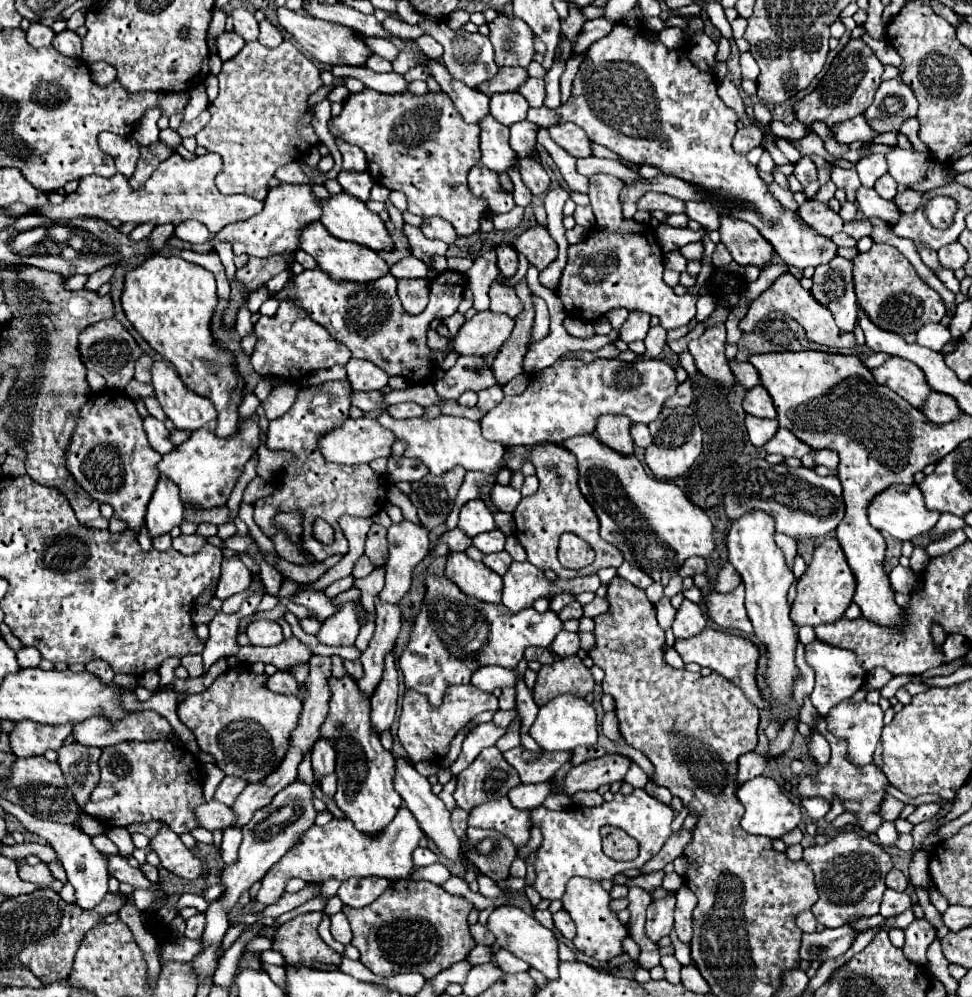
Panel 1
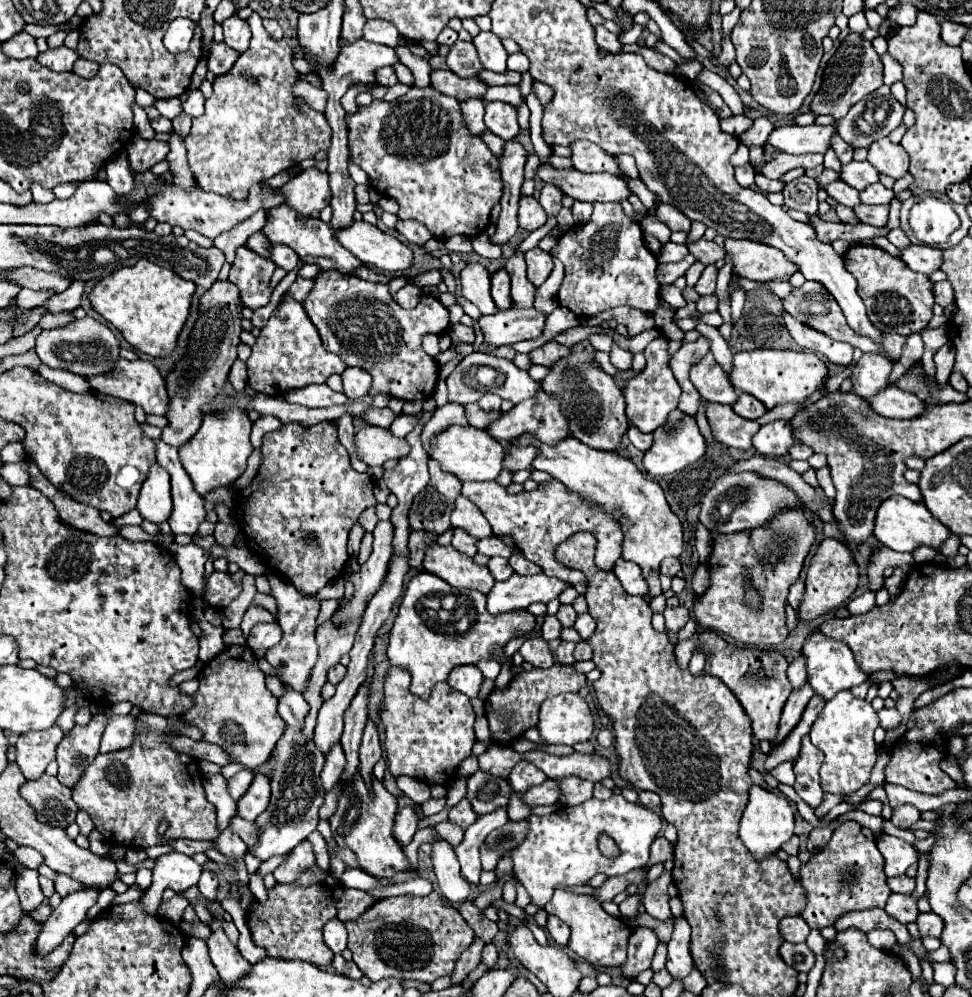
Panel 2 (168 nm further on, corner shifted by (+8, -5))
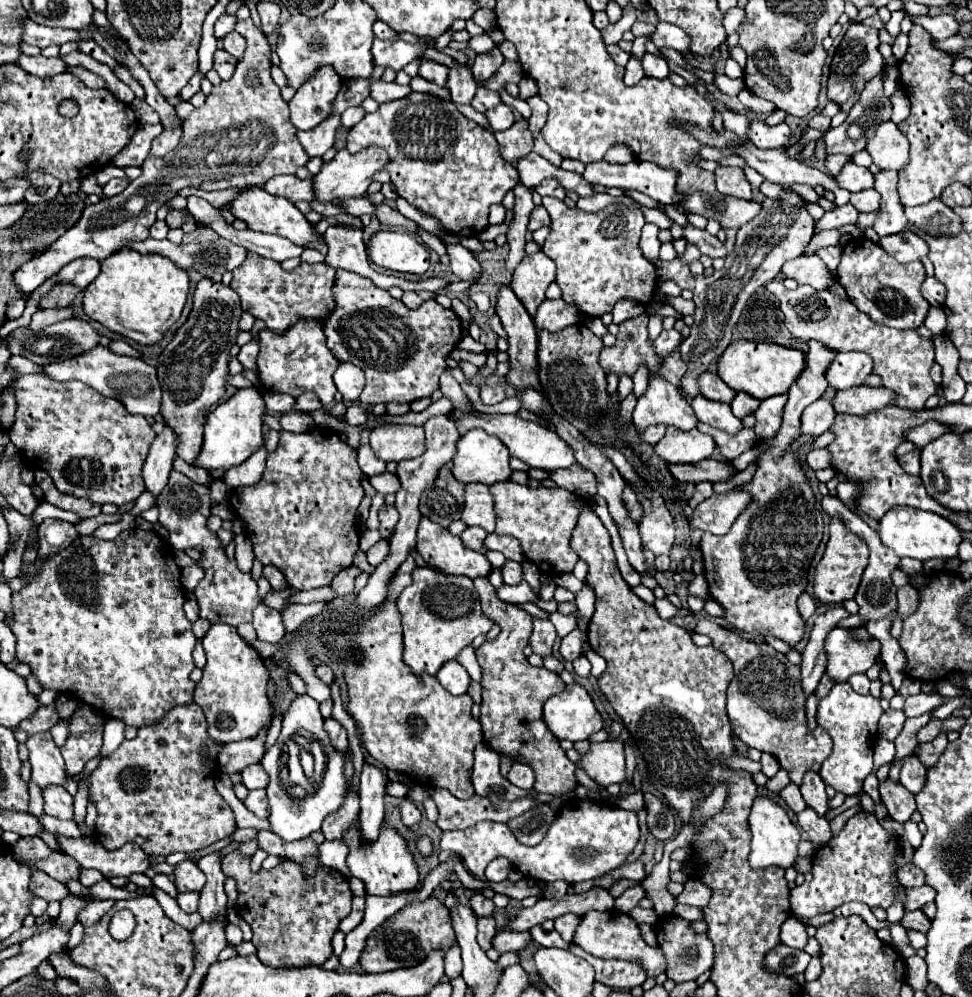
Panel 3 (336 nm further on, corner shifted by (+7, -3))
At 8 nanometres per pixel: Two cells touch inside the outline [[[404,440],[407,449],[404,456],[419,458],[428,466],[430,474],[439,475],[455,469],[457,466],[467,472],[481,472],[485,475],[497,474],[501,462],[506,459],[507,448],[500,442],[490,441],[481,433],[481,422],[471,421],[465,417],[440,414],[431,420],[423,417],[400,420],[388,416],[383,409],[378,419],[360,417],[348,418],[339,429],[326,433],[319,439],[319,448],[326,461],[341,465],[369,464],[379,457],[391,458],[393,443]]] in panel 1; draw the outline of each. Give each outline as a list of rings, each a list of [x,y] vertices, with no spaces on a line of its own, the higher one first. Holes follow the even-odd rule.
[[[383,409],[378,422],[386,429],[390,429],[397,440],[404,440],[407,449],[404,456],[419,458],[428,466],[430,474],[439,475],[455,469],[457,466],[467,472],[481,472],[485,475],[497,474],[501,470],[501,462],[506,459],[507,448],[500,442],[490,441],[481,433],[481,422],[471,421],[465,417],[440,414],[431,420],[423,417],[400,420],[388,416]]]
[[[363,416],[359,419],[348,418],[342,427],[334,429],[331,433],[326,433],[319,439],[319,448],[326,461],[332,463],[341,465],[369,464],[379,457],[391,458],[393,443],[396,440],[394,433],[380,425],[378,420]]]

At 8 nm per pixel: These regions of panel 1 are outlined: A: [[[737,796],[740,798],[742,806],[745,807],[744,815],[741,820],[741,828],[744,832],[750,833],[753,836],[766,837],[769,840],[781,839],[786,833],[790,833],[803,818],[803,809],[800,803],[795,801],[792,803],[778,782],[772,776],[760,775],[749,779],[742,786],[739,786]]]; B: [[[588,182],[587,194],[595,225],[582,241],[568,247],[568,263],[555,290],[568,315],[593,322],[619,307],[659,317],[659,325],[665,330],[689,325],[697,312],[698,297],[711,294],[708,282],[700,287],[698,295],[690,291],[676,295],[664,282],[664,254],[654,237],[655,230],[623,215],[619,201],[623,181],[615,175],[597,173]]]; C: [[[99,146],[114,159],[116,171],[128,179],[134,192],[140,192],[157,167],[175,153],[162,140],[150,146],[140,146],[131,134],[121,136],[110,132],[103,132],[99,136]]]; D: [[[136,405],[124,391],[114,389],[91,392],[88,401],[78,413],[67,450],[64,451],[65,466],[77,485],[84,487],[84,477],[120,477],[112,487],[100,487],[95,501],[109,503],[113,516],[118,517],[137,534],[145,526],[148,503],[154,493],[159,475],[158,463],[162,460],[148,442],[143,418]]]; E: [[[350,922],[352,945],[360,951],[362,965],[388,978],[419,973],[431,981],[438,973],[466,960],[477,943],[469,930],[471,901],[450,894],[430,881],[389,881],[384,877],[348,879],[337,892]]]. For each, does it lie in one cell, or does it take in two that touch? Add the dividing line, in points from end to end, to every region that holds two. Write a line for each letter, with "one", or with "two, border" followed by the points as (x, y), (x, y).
A: one
B: one
C: two, border (141, 146), (138, 150), (135, 169), (129, 179)
D: one
E: two, border (390, 881), (381, 894), (369, 904), (360, 907), (345, 906)

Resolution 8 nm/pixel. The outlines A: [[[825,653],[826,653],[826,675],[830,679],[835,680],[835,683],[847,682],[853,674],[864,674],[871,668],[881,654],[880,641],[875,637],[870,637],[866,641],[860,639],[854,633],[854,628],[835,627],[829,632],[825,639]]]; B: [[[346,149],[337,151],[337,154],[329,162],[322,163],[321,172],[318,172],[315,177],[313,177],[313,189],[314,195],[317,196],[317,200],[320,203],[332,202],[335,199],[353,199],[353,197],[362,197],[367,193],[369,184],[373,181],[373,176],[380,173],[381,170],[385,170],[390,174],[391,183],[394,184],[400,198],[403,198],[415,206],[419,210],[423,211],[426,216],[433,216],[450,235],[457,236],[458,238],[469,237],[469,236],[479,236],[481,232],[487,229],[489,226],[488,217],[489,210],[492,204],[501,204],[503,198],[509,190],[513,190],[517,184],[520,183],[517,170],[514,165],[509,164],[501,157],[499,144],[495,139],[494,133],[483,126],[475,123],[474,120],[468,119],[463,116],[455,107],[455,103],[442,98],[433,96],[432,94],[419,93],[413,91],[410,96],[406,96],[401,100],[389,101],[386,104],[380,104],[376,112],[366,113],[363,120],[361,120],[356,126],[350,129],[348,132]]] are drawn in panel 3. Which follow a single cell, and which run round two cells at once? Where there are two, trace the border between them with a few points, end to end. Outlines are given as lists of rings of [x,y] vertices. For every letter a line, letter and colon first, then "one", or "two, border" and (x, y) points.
A: one
B: two, border (345, 149), (355, 152), (368, 146), (379, 146), (389, 157), (389, 162), (384, 169)

